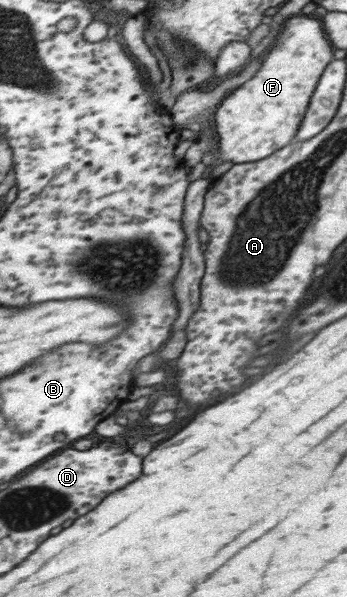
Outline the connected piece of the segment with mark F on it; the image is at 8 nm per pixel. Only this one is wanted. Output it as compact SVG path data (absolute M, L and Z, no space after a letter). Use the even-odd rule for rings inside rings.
M307 17L287 19L281 35L276 35L266 51L269 55L257 73L227 95L215 109L213 123L219 137L216 148L219 161L254 162L285 147L301 123L315 83L331 61L331 47L325 41L321 25Z

